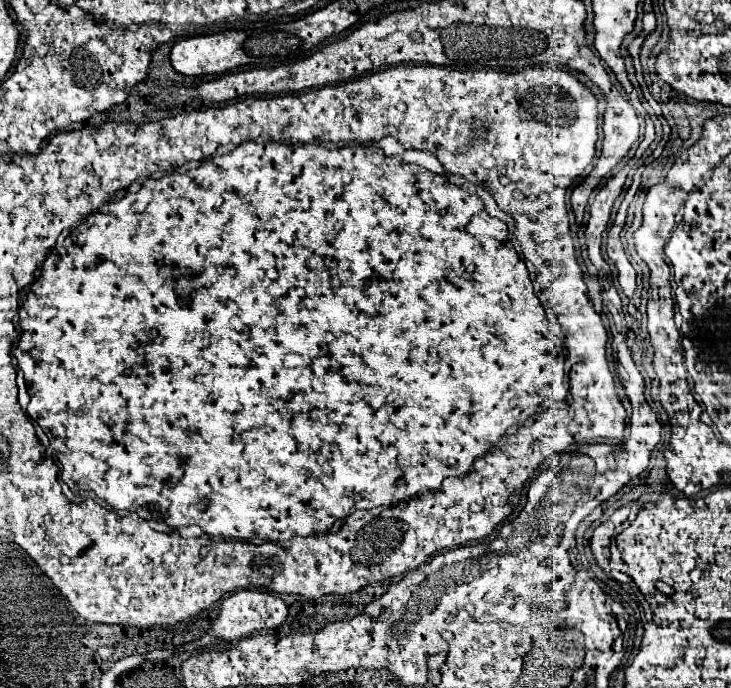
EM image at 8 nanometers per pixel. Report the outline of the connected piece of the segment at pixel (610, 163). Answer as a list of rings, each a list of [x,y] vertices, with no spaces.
[[[603,93],[605,99],[607,99],[607,109],[603,113],[603,149],[601,149],[601,157],[599,161],[595,163],[593,171],[585,177],[585,183],[575,187],[573,195],[571,195],[571,205],[573,205],[573,213],[575,213],[575,221],[581,223],[583,221],[583,213],[585,213],[585,205],[587,205],[587,199],[591,195],[591,191],[601,183],[603,177],[607,177],[613,167],[629,153],[631,145],[637,141],[637,135],[639,135],[639,121],[637,121],[637,113],[633,109],[633,105],[626,101],[624,97],[619,93]]]

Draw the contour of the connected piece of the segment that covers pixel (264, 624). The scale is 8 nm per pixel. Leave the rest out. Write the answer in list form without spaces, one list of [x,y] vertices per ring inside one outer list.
[[[245,589],[245,591],[233,593],[221,601],[221,611],[219,611],[217,619],[209,625],[207,633],[217,639],[223,639],[223,641],[235,641],[239,637],[245,637],[245,635],[261,631],[261,629],[275,629],[285,619],[287,619],[287,605],[279,597],[261,593],[261,591],[253,591],[253,589]]]

